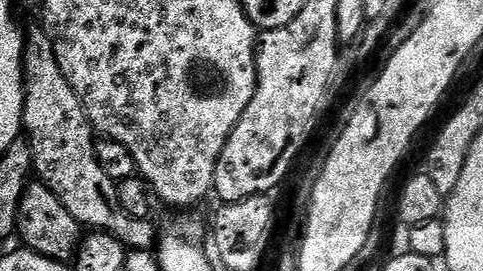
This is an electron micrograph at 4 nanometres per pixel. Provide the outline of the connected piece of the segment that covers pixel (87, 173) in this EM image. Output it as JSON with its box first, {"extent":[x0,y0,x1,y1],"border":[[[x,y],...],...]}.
{"extent":[23,23,157,250],"border":[[[35,23],[35,26],[33,26],[31,30],[28,28],[25,33],[25,40],[23,43],[23,78],[25,80],[25,86],[23,88],[25,91],[25,103],[23,104],[23,128],[25,130],[26,140],[31,142],[33,159],[35,160],[35,173],[37,174],[38,180],[56,193],[61,203],[69,209],[69,213],[79,221],[81,226],[86,227],[91,231],[104,231],[113,234],[114,237],[123,241],[123,244],[127,246],[128,250],[151,249],[157,241],[157,233],[155,237],[156,222],[154,220],[139,221],[133,215],[129,215],[129,211],[121,205],[121,195],[119,194],[117,182],[109,175],[109,171],[105,171],[105,167],[101,167],[95,126],[91,124],[91,120],[87,114],[87,109],[83,105],[83,100],[81,100],[77,95],[77,91],[73,91],[73,87],[69,83],[69,79],[65,79],[65,71],[61,71],[61,63],[57,63],[57,51],[53,51],[53,43],[49,39],[47,32],[44,31],[42,24],[39,23]]]}

